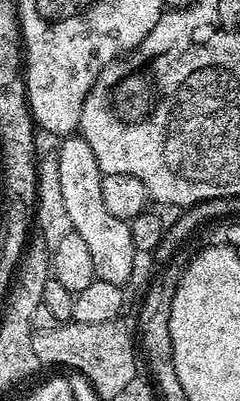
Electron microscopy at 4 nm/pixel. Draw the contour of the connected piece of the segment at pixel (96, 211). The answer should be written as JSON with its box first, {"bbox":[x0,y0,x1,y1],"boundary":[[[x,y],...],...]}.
{"bbox":[57,134,136,286],"boundary":[[[73,134],[61,139],[59,144],[60,152],[57,157],[59,179],[62,182],[63,201],[67,216],[72,223],[72,231],[86,241],[90,254],[94,254],[96,279],[124,286],[133,279],[133,261],[136,252],[134,238],[130,238],[130,223],[114,218],[114,214],[106,210],[106,201],[102,198],[104,173],[94,158],[94,150],[90,150],[90,142],[86,142],[79,134]]]}

